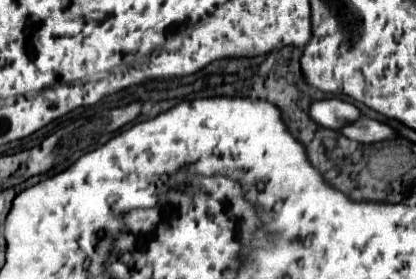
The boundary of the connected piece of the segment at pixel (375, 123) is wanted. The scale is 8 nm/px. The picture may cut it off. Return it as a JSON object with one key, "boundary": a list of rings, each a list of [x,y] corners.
{"boundary":[[[362,117],[350,125],[346,125],[342,131],[342,135],[360,141],[360,143],[376,143],[376,141],[386,141],[396,137],[396,131],[378,119],[370,119],[370,117]]]}

